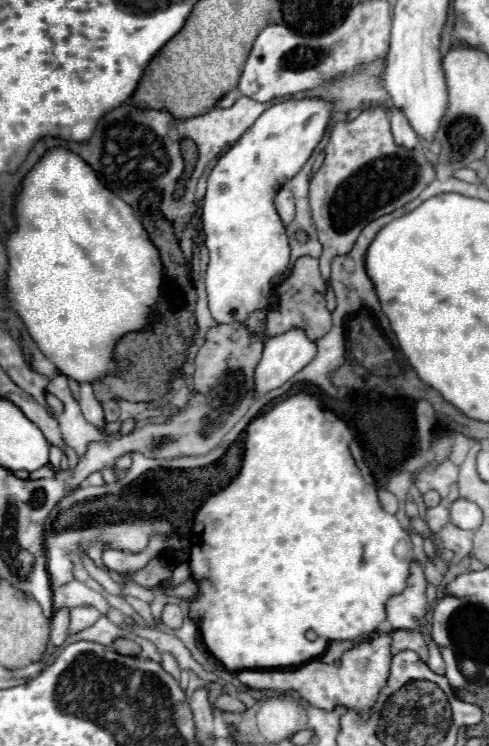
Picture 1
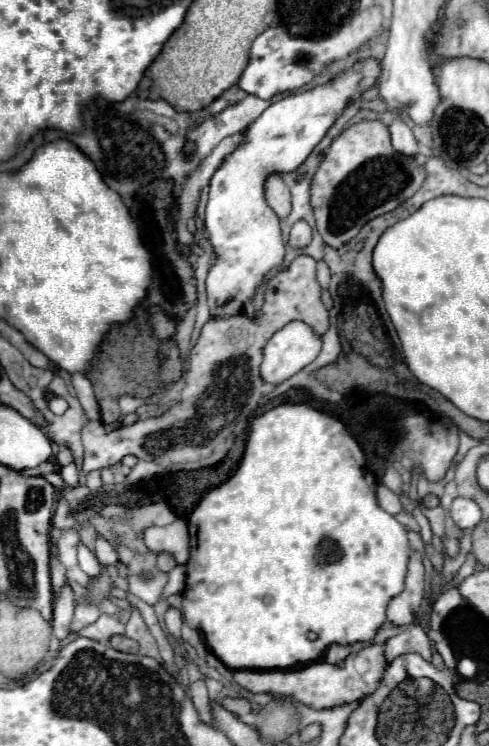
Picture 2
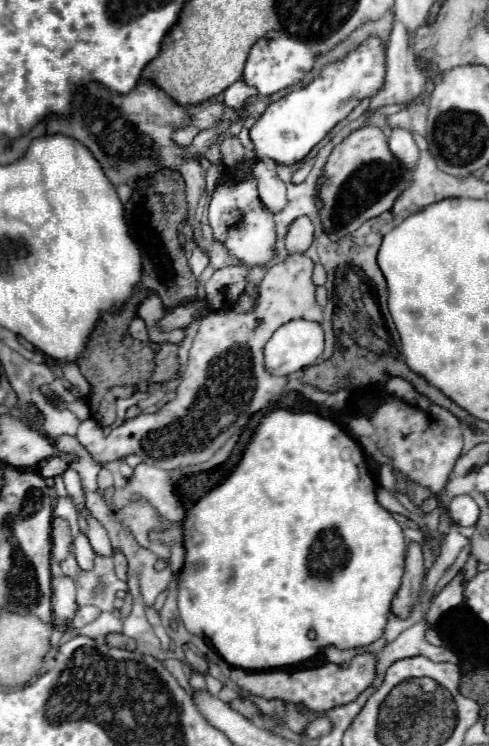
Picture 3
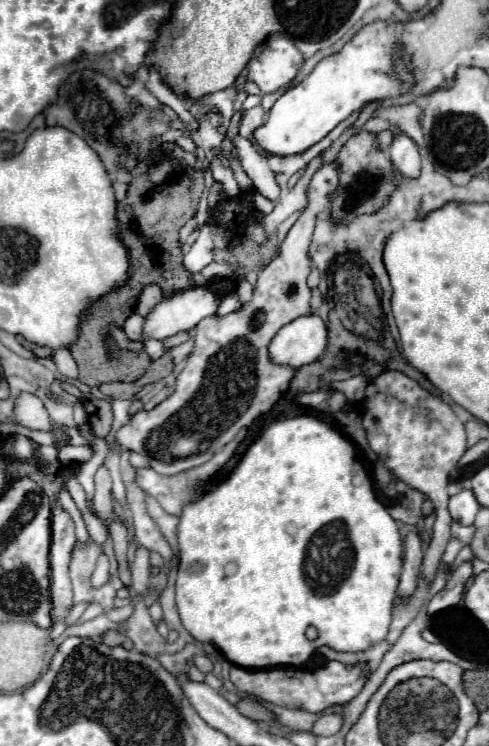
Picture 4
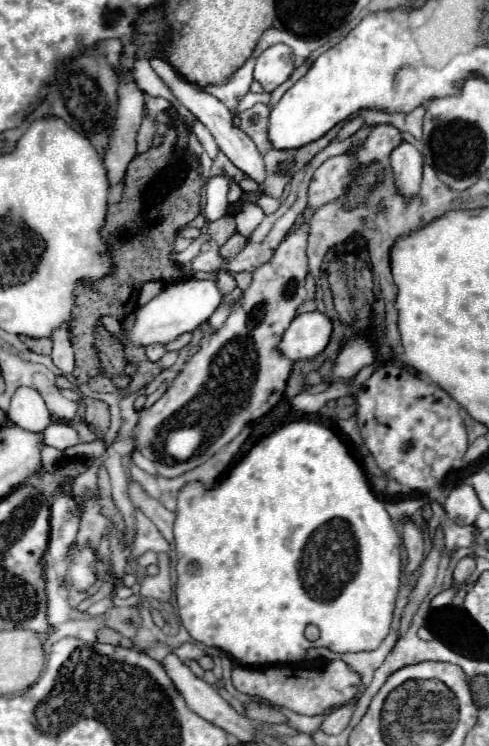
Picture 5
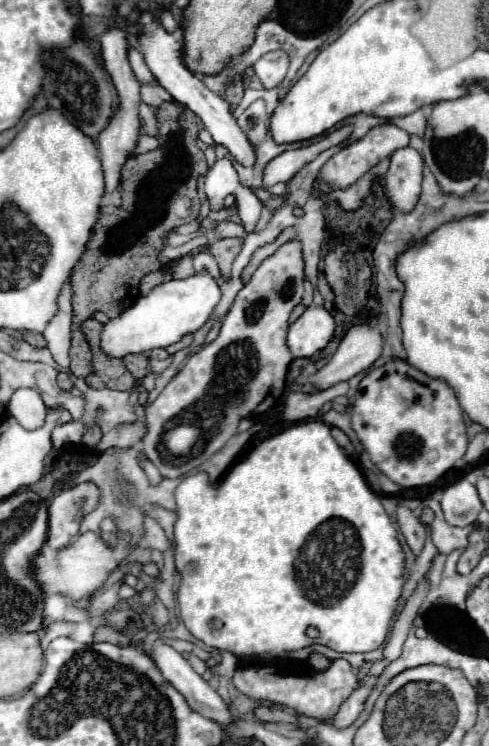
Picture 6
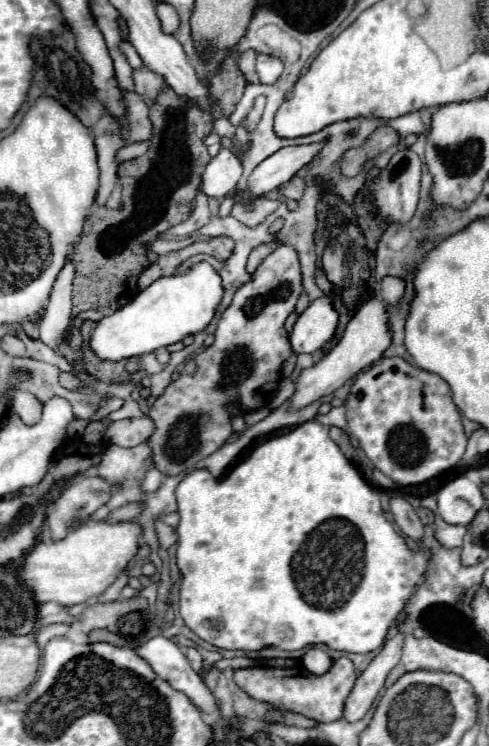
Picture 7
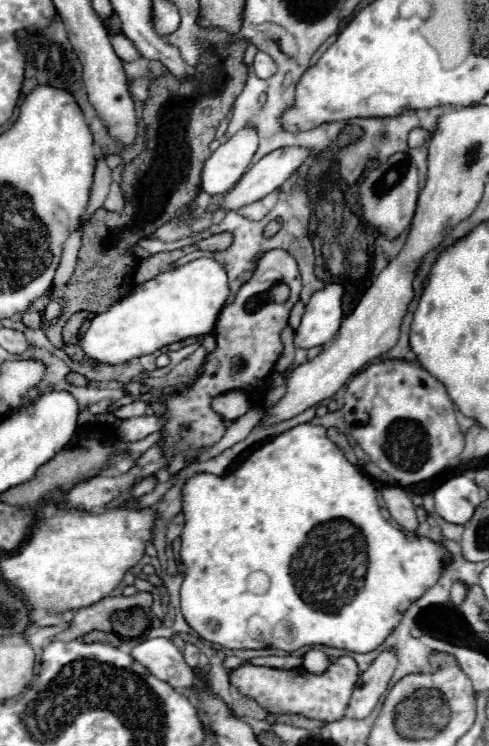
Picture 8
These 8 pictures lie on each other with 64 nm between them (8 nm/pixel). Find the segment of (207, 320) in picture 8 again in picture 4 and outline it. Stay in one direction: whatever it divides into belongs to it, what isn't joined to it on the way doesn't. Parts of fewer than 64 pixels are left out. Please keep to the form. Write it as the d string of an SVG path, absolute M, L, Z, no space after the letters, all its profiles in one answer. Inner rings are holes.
M192 288L164 298L148 316L144 324L144 336L164 340L182 330L194 328L202 318L216 314L218 294L206 288Z

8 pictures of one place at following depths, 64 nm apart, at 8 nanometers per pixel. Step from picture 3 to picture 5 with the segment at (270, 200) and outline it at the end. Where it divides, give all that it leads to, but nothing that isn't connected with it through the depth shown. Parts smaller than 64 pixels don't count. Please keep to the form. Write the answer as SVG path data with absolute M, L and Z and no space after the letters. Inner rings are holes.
M152 58L150 64L152 64L152 68L156 70L156 74L166 82L166 86L172 90L172 94L212 132L212 136L216 138L218 148L232 160L232 164L238 166L244 174L248 174L256 184L264 184L264 180L266 180L264 158L260 156L260 152L258 152L256 144L250 140L250 136L246 136L240 128L234 128L234 126L232 126L232 112L230 112L220 100L216 100L214 96L210 96L208 92L204 92L204 90L200 90L198 86L186 82L166 60L162 60L162 58Z

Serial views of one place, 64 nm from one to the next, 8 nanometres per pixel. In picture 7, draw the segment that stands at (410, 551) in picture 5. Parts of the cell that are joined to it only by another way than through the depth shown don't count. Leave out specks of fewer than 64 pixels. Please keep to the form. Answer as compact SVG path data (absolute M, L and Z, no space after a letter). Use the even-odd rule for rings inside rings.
M392 498L390 500L390 510L394 516L394 522L400 526L400 530L412 538L414 542L422 542L424 536L424 524L420 522L416 510L404 500L404 498Z

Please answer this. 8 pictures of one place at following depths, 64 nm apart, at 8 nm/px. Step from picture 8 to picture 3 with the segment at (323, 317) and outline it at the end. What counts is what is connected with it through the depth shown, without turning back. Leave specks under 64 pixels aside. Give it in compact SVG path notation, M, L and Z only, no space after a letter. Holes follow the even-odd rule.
M292 320L280 326L264 348L264 366L270 374L290 376L316 364L324 350L324 334L318 322Z

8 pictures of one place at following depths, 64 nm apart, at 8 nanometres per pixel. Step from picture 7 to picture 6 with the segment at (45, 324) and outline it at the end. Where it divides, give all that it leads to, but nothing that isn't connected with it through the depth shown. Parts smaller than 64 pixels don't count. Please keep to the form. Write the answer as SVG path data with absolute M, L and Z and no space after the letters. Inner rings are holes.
M66 282L58 300L60 310L42 334L48 342L48 350L52 352L56 364L62 368L70 368L70 320L72 320L70 298L72 298L72 290L70 290L70 282Z

